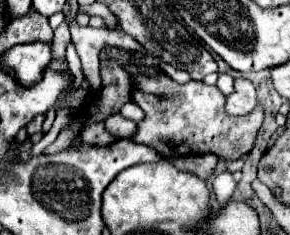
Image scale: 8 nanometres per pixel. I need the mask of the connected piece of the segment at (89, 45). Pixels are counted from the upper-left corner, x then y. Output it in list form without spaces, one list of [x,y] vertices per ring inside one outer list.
[[[73,18],[71,22],[71,38],[77,46],[77,54],[83,64],[83,72],[87,74],[87,82],[91,82],[93,90],[101,90],[101,76],[99,76],[99,52],[109,42],[113,46],[126,50],[145,50],[139,42],[135,42],[131,36],[119,30],[107,30],[107,28],[91,28],[91,26],[79,26]]]

